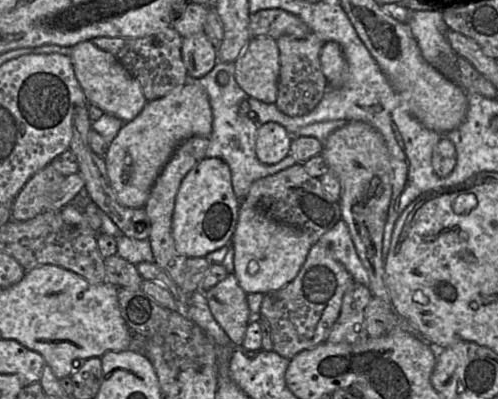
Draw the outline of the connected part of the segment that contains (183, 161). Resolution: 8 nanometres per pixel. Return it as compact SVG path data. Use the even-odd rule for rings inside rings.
M194 136L183 141L176 148L171 158L156 178L149 197L143 207L151 223L148 240L154 256L154 262L167 272L186 297L190 296L190 294L183 291L187 258L176 250L172 236L172 216L175 207L176 195L182 180L198 162L206 157L208 145L209 137Z

